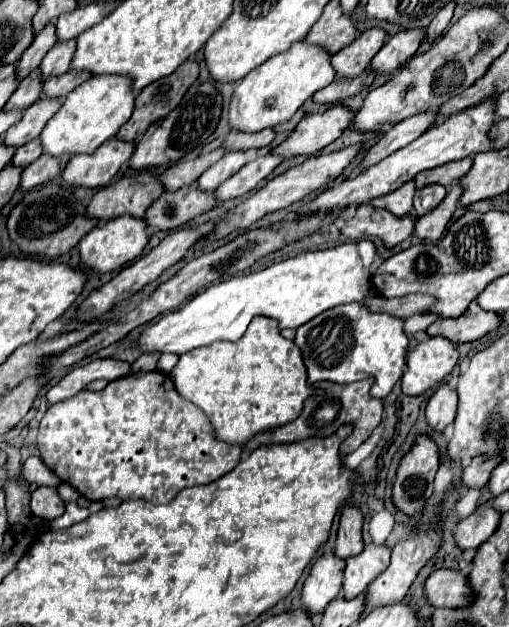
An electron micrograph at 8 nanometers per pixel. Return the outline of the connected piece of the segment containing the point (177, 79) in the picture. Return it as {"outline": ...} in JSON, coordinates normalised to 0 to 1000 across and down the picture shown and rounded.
{"outline":[[[375,91],[340,120],[316,123],[289,136],[265,158],[265,177],[257,190],[234,206],[230,222],[269,225],[285,206],[305,193],[320,190],[356,161],[360,148],[387,129],[391,100]]]}

